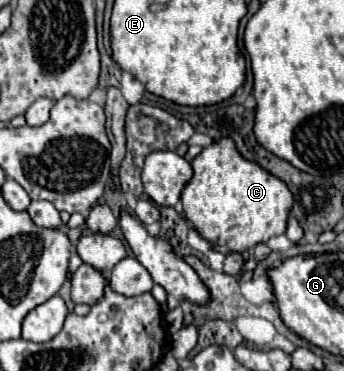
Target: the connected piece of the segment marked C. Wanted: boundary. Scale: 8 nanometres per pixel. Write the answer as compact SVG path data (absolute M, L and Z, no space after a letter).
M223 137L215 143L211 143L191 161L191 167L193 167L193 177L189 179L189 183L181 191L183 213L193 223L195 231L211 243L213 251L241 253L241 251L251 249L259 243L267 243L275 235L285 233L287 213L293 205L291 191L285 187L285 183L281 183L281 179L273 177L269 171L265 171L257 163L243 159L239 155L239 151L235 149L233 139Z

